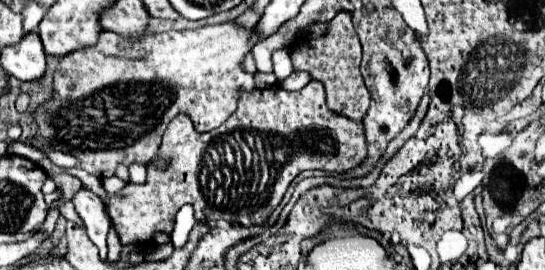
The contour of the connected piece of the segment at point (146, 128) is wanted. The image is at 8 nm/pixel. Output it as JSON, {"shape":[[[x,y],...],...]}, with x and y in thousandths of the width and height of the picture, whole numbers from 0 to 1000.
{"shape":[[[428,78],[354,115],[270,130],[262,152],[255,152],[255,137],[240,152],[240,137],[218,137],[215,122],[189,115],[174,167],[141,181],[108,226],[97,270],[97,359],[64,404],[57,441],[68,456],[72,500],[97,552],[130,567],[145,589],[149,626],[182,663],[211,648],[215,604],[237,611],[244,596],[259,596],[270,611],[288,581],[295,500],[325,419],[347,419],[361,485],[387,485],[431,411],[435,337],[461,337],[468,322],[464,278],[453,278],[442,256],[442,226],[457,196],[457,130],[461,115],[431,93]]]}

